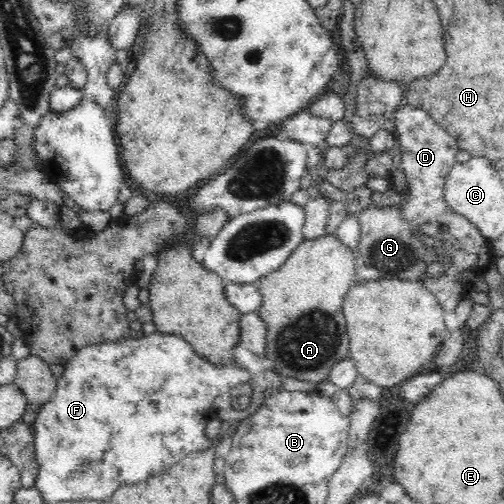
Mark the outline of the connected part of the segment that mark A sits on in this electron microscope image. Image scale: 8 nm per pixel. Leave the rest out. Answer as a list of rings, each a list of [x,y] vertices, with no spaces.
[[[336,234],[305,240],[274,272],[270,272],[256,285],[263,296],[262,306],[257,310],[267,326],[265,356],[271,368],[283,379],[296,378],[302,382],[318,384],[328,380],[328,374],[340,360],[348,356],[348,334],[344,320],[343,298],[358,281],[355,271],[355,254],[342,244]]]

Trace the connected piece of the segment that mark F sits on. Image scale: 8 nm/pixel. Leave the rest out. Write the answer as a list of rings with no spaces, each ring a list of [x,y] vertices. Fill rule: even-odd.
[[[155,331],[145,334],[139,339],[126,339],[108,341],[102,344],[91,344],[81,348],[64,365],[65,370],[57,379],[57,389],[50,401],[39,406],[39,411],[35,422],[32,424],[35,432],[35,453],[39,466],[35,487],[41,492],[45,503],[62,503],[66,501],[97,500],[109,502],[112,495],[122,486],[122,484],[134,484],[146,480],[148,476],[163,473],[173,464],[180,462],[184,456],[191,452],[203,451],[214,446],[214,442],[206,436],[206,423],[215,417],[214,398],[220,394],[228,394],[230,390],[238,384],[250,381],[251,375],[242,369],[238,361],[234,360],[228,365],[212,365],[212,363],[200,356],[199,352],[181,336],[175,334],[164,334]]]

